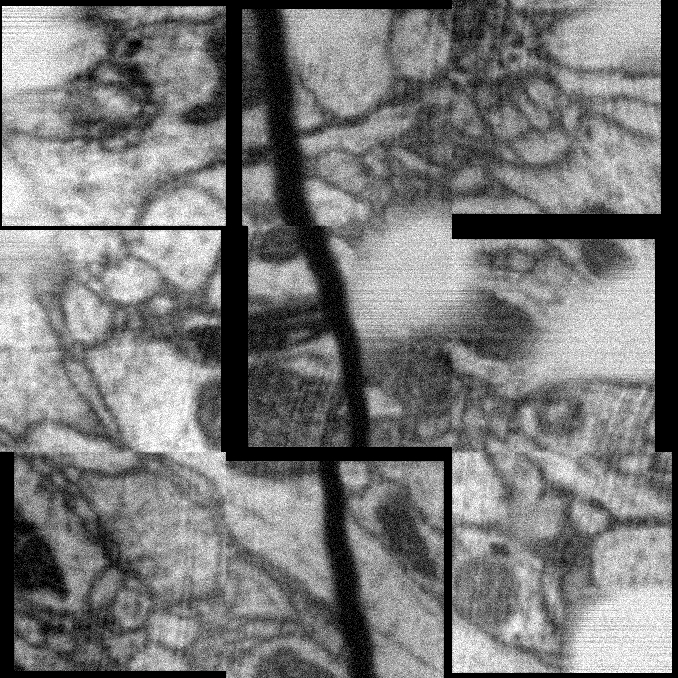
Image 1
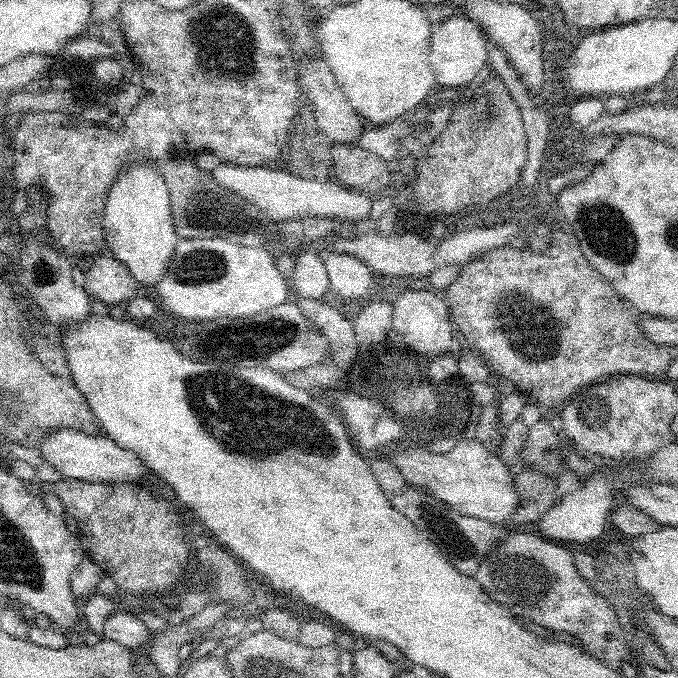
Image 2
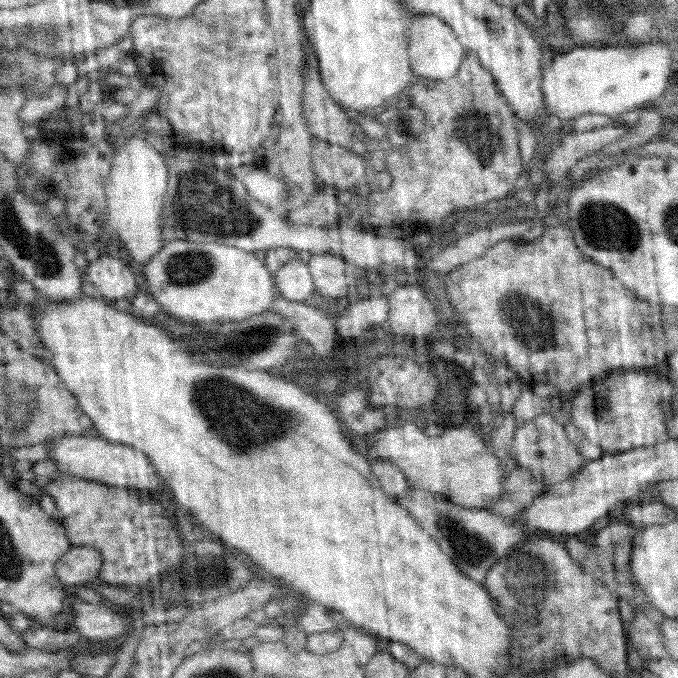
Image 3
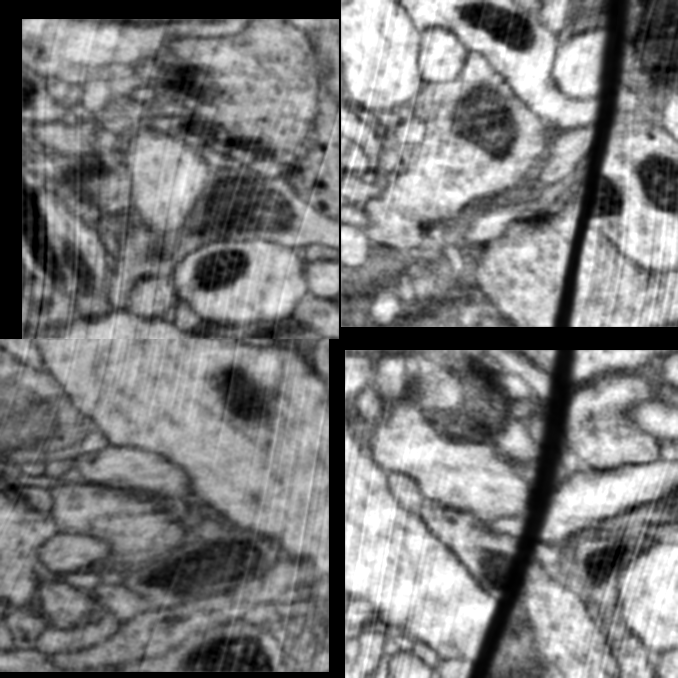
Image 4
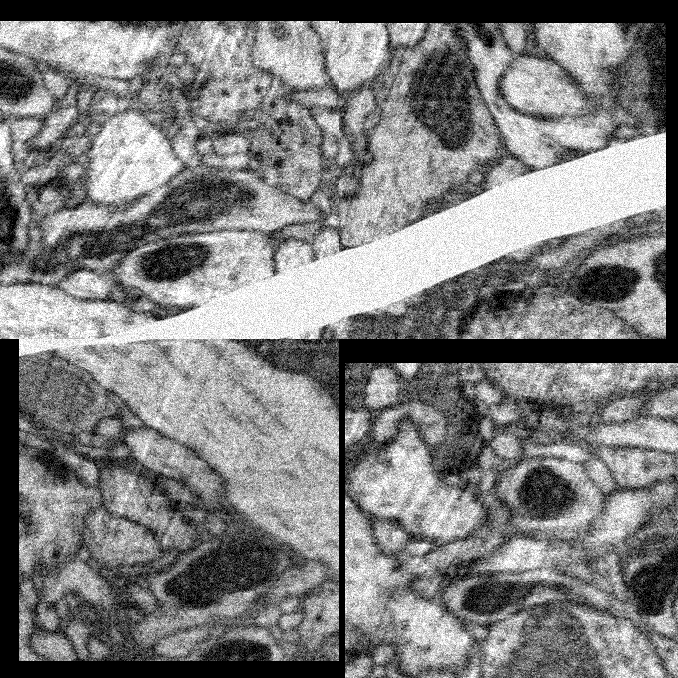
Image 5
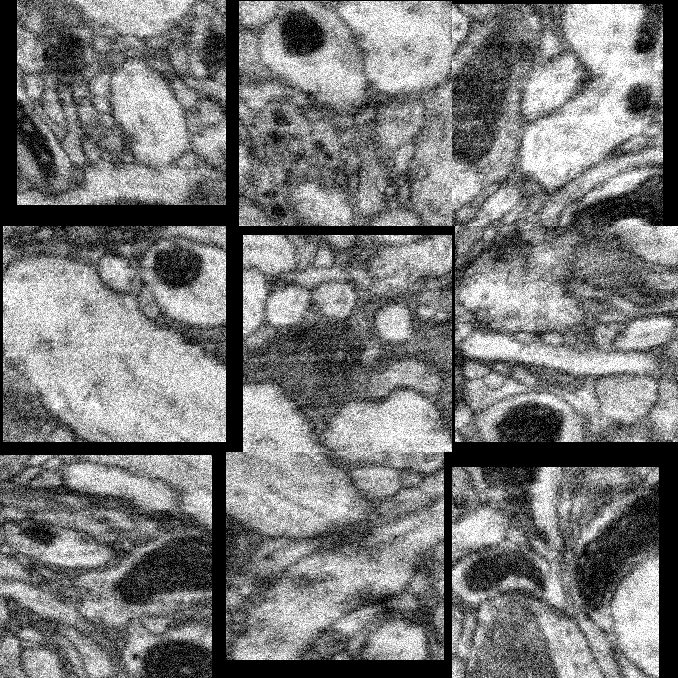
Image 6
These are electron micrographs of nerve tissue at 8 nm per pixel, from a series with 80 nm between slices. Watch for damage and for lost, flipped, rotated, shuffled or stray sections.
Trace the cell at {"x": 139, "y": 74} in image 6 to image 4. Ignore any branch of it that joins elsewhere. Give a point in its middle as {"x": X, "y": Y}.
{"x": 169, "y": 175}

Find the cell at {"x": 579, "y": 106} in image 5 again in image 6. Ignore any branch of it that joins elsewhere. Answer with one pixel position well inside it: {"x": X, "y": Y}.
{"x": 553, "y": 82}

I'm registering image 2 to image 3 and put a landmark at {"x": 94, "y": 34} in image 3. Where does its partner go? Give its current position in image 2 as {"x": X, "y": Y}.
{"x": 95, "y": 16}

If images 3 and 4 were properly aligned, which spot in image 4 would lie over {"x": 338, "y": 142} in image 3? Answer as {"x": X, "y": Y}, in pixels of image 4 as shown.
{"x": 356, "y": 136}

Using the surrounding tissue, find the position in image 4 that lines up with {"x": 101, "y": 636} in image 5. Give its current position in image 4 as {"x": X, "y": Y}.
{"x": 47, "y": 627}

